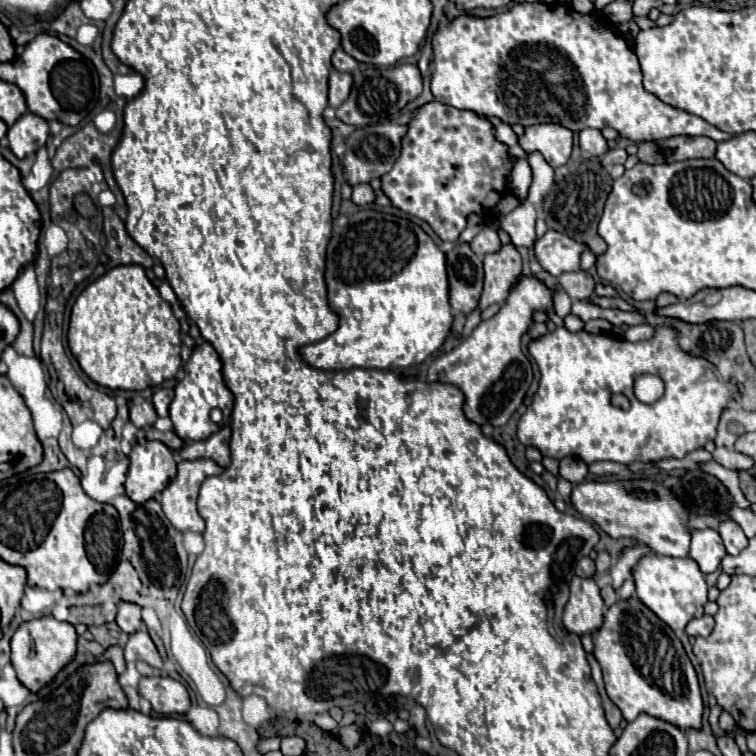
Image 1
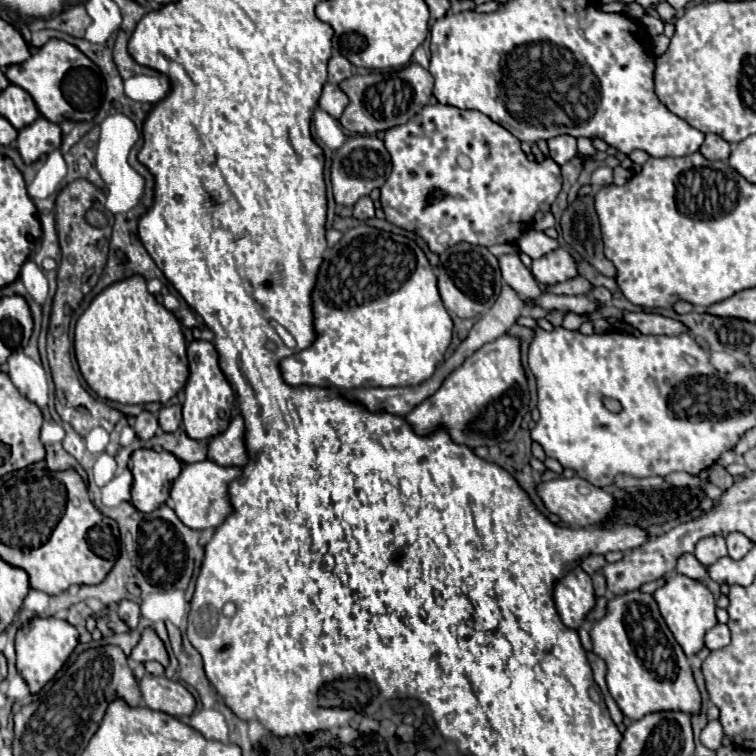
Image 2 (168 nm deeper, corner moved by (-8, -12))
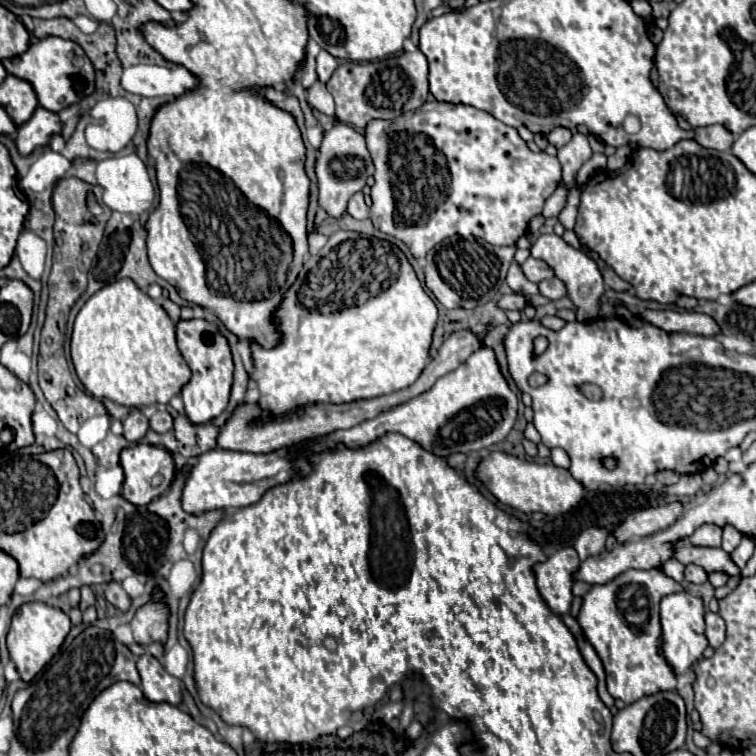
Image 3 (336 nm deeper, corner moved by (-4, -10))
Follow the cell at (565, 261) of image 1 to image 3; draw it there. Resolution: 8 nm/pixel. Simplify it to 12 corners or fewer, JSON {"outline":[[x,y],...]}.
{"outline":[[532,258],[522,264],[522,272],[536,284],[554,276],[544,260]]}

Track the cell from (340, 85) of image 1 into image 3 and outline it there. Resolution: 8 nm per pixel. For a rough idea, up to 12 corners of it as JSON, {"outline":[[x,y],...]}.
{"outline":[[316,80],[308,88],[308,104],[334,116],[334,98]]}

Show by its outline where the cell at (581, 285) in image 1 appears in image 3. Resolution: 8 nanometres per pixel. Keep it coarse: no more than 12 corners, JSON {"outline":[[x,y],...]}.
{"outline":[[558,278],[538,284],[540,294],[550,300],[566,296],[566,286]]}

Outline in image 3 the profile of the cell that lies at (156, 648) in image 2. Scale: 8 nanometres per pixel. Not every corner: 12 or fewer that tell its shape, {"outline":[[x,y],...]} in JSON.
{"outline":[[150,602],[136,612],[136,644],[166,644],[168,610]]}

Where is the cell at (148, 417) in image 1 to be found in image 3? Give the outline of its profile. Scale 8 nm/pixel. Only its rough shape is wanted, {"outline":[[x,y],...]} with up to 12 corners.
{"outline":[[138,408],[122,420],[124,438],[138,442],[150,428]]}

